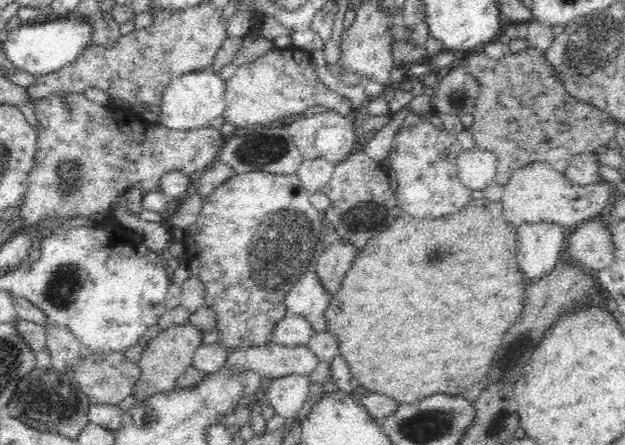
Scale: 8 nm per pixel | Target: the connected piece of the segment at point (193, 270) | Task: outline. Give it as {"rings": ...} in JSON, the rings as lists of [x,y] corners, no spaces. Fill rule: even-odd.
{"rings":[[[241,172],[220,184],[211,194],[202,198],[203,206],[199,211],[197,220],[186,228],[186,235],[195,240],[195,246],[187,246],[187,265],[190,276],[199,279],[206,288],[205,304],[211,307],[216,314],[216,331],[218,342],[225,346],[236,349],[237,347],[261,346],[272,342],[272,332],[275,325],[287,316],[288,308],[284,303],[284,294],[297,282],[303,273],[309,270],[309,262],[315,252],[315,243],[322,238],[324,233],[324,213],[316,209],[310,201],[309,192],[303,188],[297,173],[295,174],[275,174],[269,172]]]}

